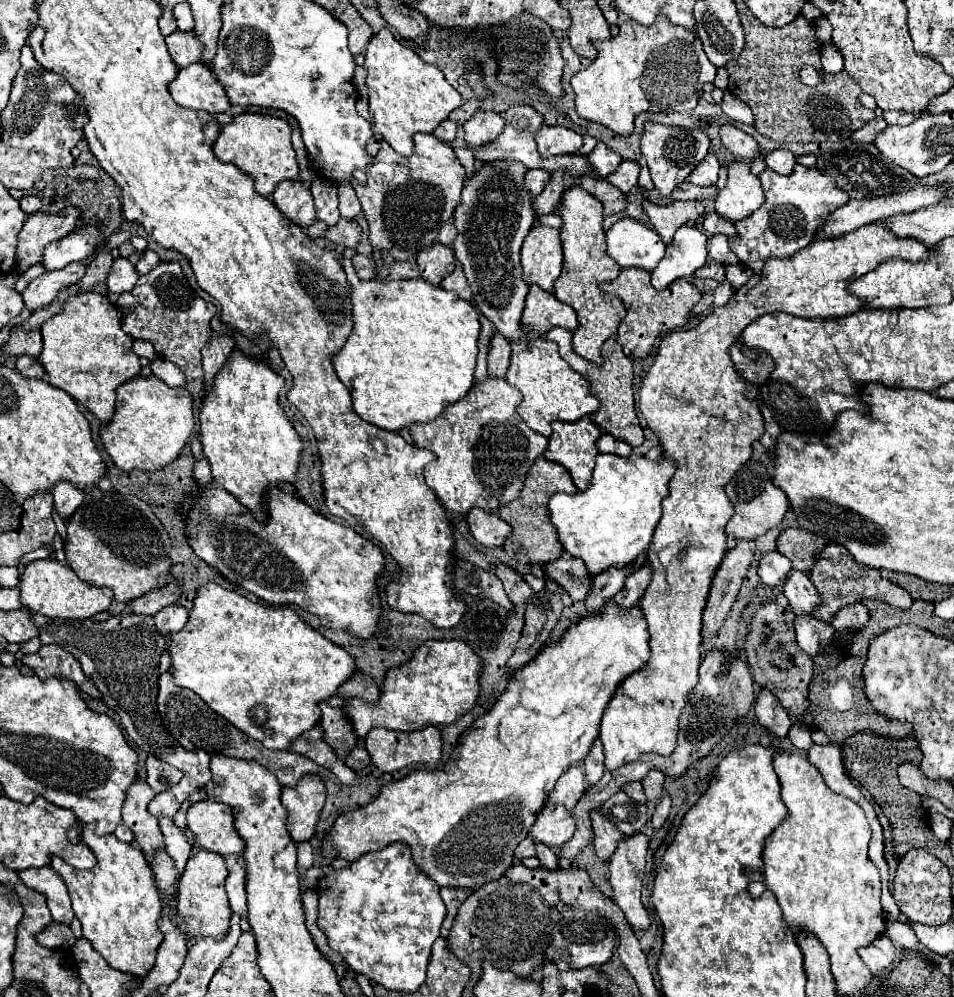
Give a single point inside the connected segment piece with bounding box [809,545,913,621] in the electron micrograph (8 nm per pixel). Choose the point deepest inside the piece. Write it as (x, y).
(840, 580)

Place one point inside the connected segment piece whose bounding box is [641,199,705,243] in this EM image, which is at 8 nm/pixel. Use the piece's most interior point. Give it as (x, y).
(666, 219)

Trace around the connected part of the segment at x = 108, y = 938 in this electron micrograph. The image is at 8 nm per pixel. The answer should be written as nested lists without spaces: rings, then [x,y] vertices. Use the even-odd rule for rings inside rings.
[[[85,825],[81,841],[99,859],[93,869],[75,869],[61,857],[51,857],[51,867],[69,889],[75,917],[83,927],[83,937],[91,941],[93,949],[101,953],[113,969],[145,977],[153,969],[157,949],[163,941],[163,933],[157,927],[161,919],[161,899],[153,871],[135,845],[121,843],[115,835],[111,835],[111,839],[99,837],[93,825]]]

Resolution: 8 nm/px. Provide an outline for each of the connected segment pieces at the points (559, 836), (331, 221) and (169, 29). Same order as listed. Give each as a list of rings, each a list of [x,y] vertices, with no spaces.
[[[575,765],[569,767],[557,781],[555,789],[549,793],[545,807],[537,813],[537,819],[531,827],[533,841],[541,841],[549,847],[561,847],[573,837],[575,821],[571,817],[573,805],[585,793],[585,775]]]
[[[313,179],[311,183],[311,195],[315,201],[315,209],[317,209],[317,219],[325,221],[325,225],[335,225],[335,221],[339,221],[339,199],[337,199],[337,183],[327,181],[327,179]]]
[[[163,11],[163,15],[161,15],[161,19],[159,19],[159,27],[161,27],[161,33],[167,37],[167,35],[171,35],[175,29],[177,29],[177,21],[175,21],[175,17],[173,17],[173,11]]]

